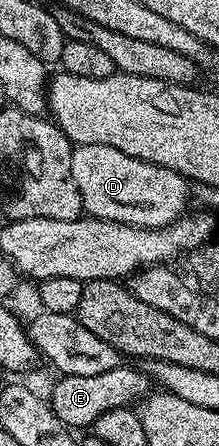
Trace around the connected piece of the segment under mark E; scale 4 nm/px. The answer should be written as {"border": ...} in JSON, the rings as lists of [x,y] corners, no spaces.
{"border":[[[121,364],[109,372],[101,372],[98,376],[62,375],[59,383],[49,393],[51,409],[54,410],[57,420],[61,420],[69,428],[75,426],[94,427],[97,416],[101,412],[109,412],[113,408],[131,406],[147,397],[152,389],[152,379],[143,373],[142,369],[135,370],[131,364]]]}

